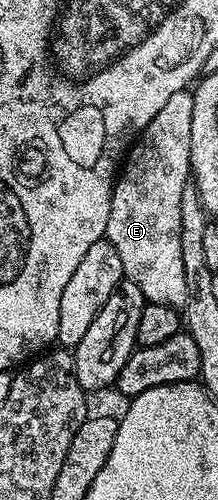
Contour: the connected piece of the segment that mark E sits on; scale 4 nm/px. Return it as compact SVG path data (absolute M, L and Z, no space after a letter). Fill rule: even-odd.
M191 92L169 94L169 102L161 106L157 118L130 145L111 190L105 237L121 257L124 277L141 286L147 303L180 310L187 297L185 266L181 262L181 196L191 180L189 121L192 118Z

